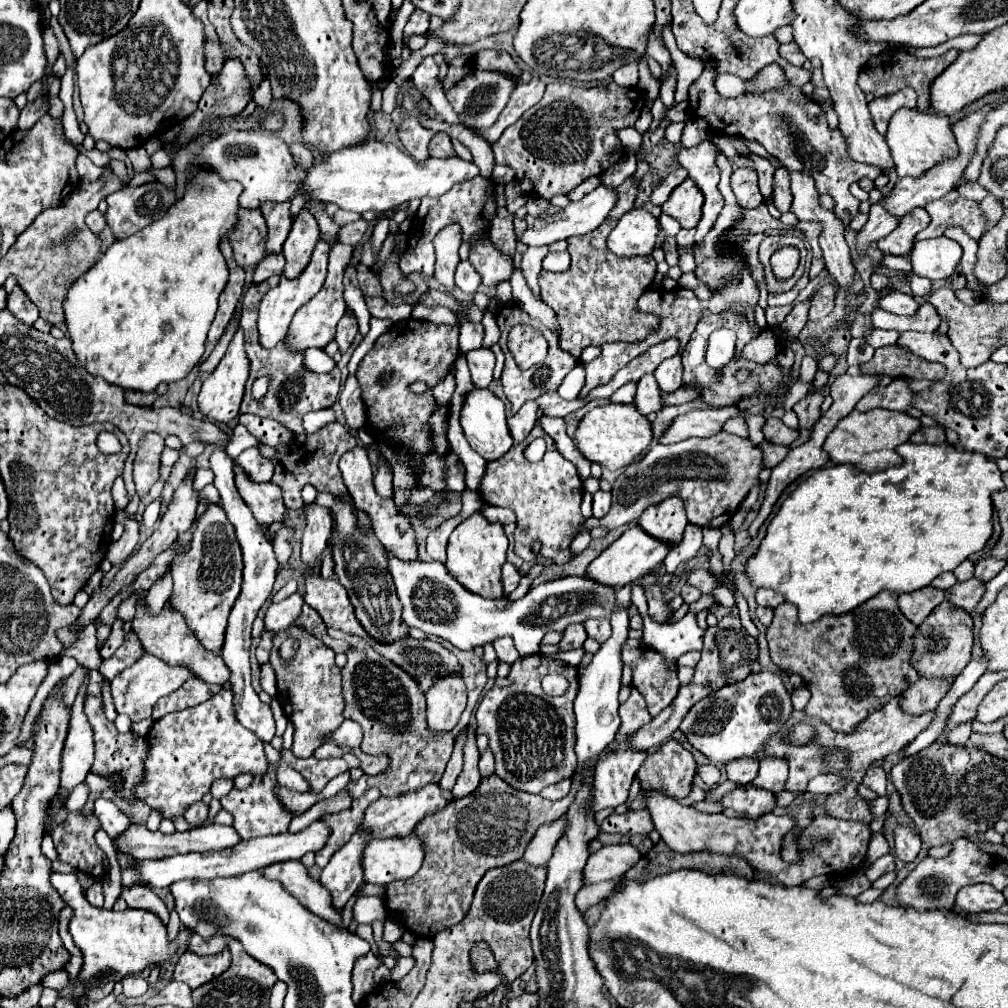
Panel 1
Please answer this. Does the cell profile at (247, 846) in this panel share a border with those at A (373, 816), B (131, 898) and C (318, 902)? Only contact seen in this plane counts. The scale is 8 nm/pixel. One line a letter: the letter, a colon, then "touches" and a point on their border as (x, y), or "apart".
A: apart
B: touches (147, 885)
C: touches (279, 861)

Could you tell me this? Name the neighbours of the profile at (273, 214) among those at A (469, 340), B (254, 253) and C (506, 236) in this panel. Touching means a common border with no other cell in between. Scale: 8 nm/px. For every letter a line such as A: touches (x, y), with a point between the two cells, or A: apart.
A: apart
B: touches (266, 230)
C: apart

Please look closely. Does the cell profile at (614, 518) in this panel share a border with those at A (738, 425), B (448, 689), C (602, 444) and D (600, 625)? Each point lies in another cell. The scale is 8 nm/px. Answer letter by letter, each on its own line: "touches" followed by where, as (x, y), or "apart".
A: touches (733, 434)
B: apart
C: touches (637, 458)
D: apart

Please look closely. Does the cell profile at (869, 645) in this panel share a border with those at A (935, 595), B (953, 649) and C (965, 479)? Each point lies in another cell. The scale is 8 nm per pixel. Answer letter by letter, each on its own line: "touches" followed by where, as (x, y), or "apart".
A: touches (903, 613)
B: touches (911, 654)
C: touches (836, 614)

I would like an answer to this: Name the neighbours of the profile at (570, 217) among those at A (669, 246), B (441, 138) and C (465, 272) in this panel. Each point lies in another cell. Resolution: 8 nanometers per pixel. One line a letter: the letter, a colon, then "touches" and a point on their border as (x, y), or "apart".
A: apart
B: apart
C: apart

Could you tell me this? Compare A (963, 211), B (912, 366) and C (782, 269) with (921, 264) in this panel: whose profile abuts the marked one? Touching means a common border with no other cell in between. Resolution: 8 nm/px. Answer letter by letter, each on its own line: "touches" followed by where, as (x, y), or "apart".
A: touches (929, 238)
B: apart
C: apart

